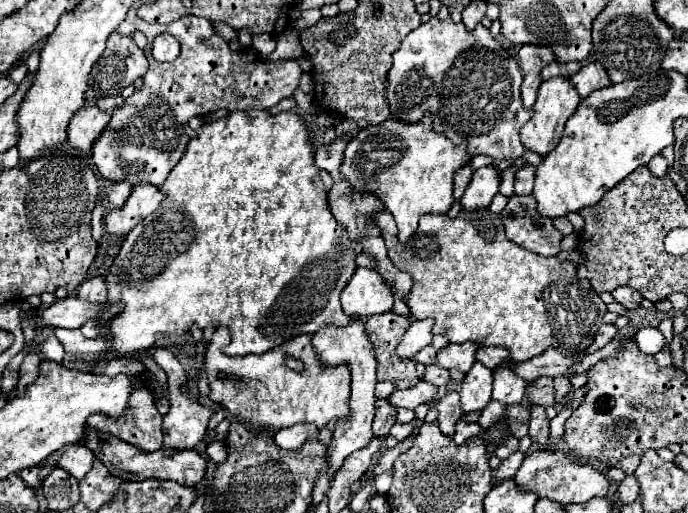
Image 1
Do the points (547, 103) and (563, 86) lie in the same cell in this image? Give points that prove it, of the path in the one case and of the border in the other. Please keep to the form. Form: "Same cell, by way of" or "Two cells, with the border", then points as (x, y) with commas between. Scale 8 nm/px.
Same cell, by way of (553, 97)

